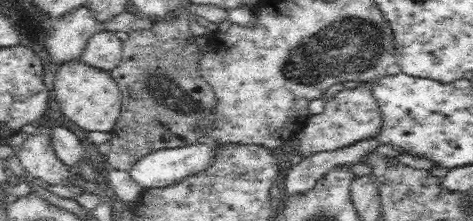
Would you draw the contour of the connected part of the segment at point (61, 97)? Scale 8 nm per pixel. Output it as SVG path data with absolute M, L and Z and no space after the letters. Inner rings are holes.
M78 58L73 62L63 62L57 68L53 84L53 92L64 117L87 131L111 132L118 120L122 101L120 87L108 71L88 66Z

